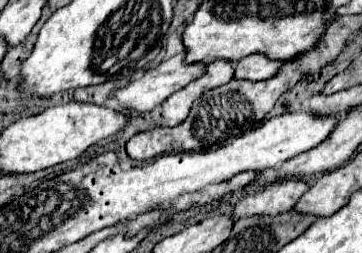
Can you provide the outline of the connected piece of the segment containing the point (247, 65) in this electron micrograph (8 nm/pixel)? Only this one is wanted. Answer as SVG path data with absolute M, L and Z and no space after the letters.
M250 55L234 63L234 79L248 79L248 81L264 81L276 75L282 61L266 59L264 55Z

